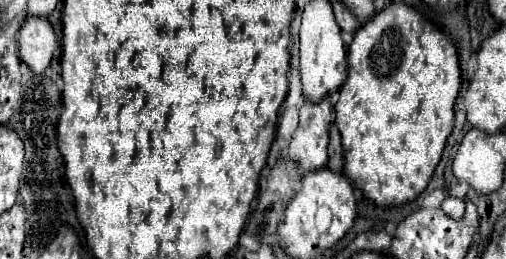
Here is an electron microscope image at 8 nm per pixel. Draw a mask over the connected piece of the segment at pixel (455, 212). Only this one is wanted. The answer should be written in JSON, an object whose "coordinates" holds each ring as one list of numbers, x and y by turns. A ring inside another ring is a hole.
{"coordinates":[[448,196,444,202,442,202,442,210,446,216,450,218,460,218,464,214,464,200,460,198,454,198,454,196]]}

